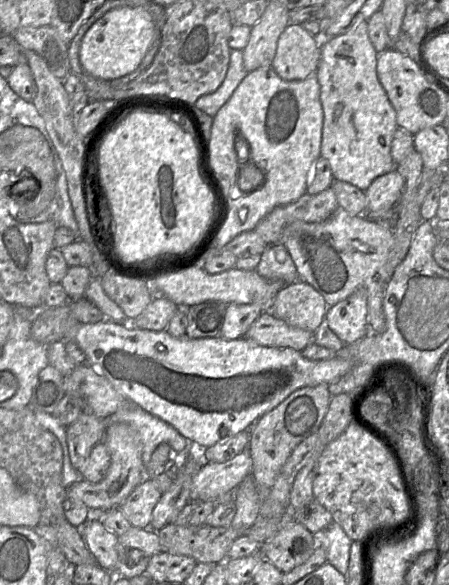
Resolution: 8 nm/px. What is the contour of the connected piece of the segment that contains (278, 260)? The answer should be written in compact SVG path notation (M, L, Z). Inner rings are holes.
M280 242L269 245L261 254L256 271L267 280L285 285L294 283L299 279L288 249Z

